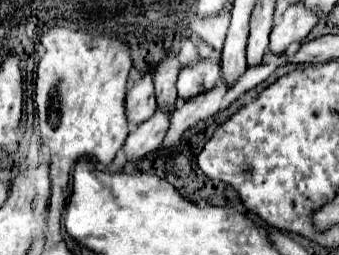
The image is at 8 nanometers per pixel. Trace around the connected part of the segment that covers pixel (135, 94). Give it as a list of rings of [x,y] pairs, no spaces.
[[[144,75],[136,85],[128,87],[126,93],[126,119],[132,125],[140,125],[156,111],[154,83],[150,75]]]

